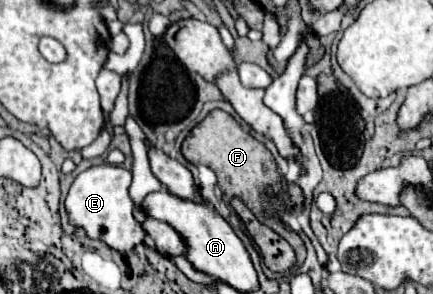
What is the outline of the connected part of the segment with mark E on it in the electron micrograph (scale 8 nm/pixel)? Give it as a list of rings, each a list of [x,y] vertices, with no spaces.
[[[103,164],[83,170],[73,180],[65,200],[69,224],[73,224],[77,232],[85,232],[87,238],[97,238],[121,254],[131,252],[135,246],[143,244],[145,232],[135,220],[135,202],[129,196],[129,186],[131,172],[121,166]]]

